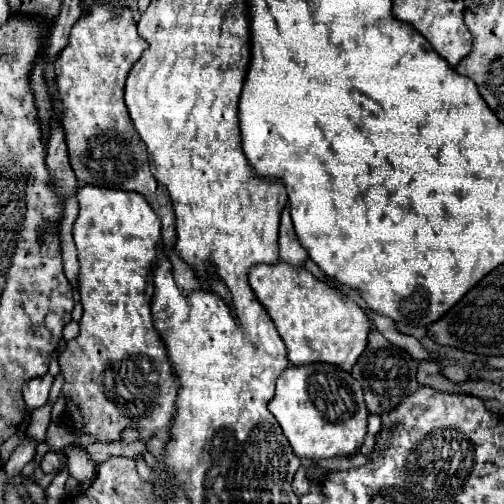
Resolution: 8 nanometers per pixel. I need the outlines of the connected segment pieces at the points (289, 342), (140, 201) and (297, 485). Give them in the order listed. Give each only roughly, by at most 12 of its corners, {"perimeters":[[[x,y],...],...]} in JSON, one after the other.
{"perimeters":[[[306,268],[248,282],[288,360],[352,370],[370,320]],[[76,190],[80,334],[60,356],[78,430],[170,424],[152,328],[160,220],[140,192]],[[304,468],[296,472],[292,488],[298,496],[310,492]]]}

